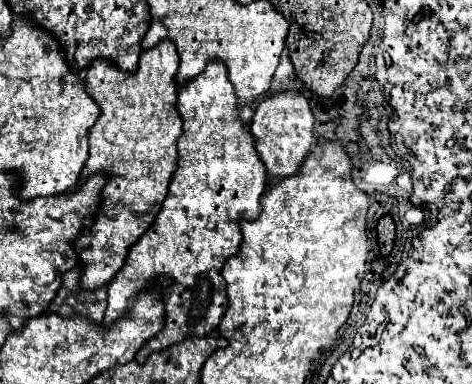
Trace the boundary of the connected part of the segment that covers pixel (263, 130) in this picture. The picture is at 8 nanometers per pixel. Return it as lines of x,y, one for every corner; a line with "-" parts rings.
298,91
276,93
264,99
256,107
250,123
250,133
256,139
256,151
266,167
268,179
286,179
300,171
314,143
312,125
314,125
314,115
308,105
308,99

